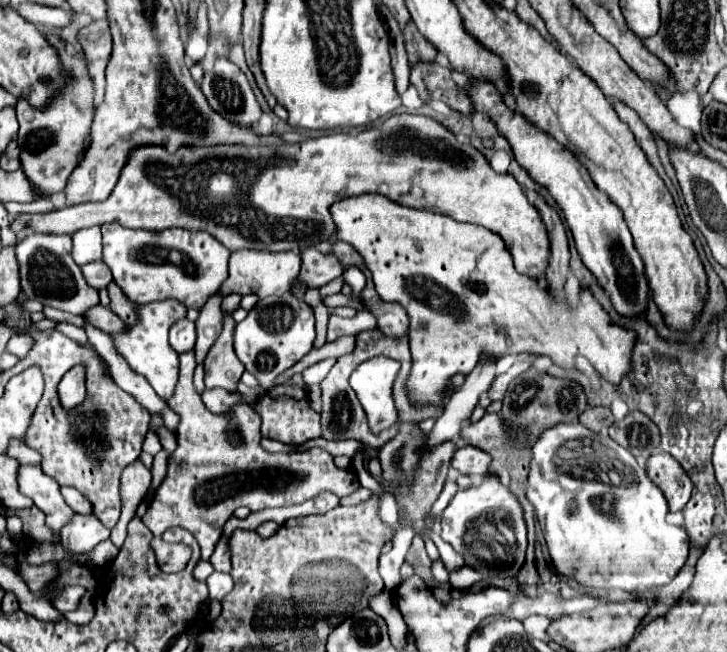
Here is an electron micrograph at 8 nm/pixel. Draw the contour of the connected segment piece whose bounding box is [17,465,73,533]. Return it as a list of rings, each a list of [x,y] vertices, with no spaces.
[[[19,465],[17,485],[21,493],[33,499],[33,503],[47,515],[47,527],[59,533],[65,523],[69,523],[73,511],[63,501],[59,493],[59,483],[45,475],[39,465]]]

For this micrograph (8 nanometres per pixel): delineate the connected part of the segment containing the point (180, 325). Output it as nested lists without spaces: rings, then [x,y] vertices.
[[[187,317],[177,321],[169,331],[169,343],[177,353],[191,351],[195,345],[195,323]]]

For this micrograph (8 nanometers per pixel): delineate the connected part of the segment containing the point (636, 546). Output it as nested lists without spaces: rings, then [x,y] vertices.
[[[559,423],[557,427],[549,427],[531,447],[527,499],[535,507],[551,555],[557,557],[557,563],[563,563],[567,571],[571,571],[573,565],[575,569],[579,567],[579,571],[593,571],[589,563],[595,559],[603,567],[601,571],[605,573],[601,573],[601,577],[607,577],[607,583],[615,583],[617,589],[635,593],[669,583],[687,559],[689,537],[683,527],[671,527],[665,521],[667,501],[661,489],[649,481],[645,469],[627,453],[627,449],[617,445],[609,435],[593,433],[581,423]]]

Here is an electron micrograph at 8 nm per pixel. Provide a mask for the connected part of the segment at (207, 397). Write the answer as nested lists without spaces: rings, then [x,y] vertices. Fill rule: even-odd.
[[[205,391],[203,393],[203,403],[205,407],[211,411],[211,413],[217,413],[217,415],[223,415],[227,413],[227,409],[235,403],[241,403],[241,395],[235,393],[227,393],[227,391]]]

